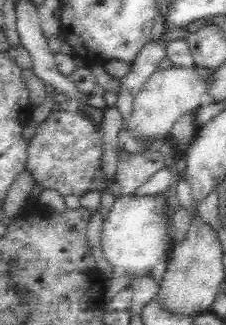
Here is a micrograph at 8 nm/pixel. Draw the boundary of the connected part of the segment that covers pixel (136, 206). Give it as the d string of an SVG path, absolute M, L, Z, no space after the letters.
M157 194L117 197L103 221L100 237L103 255L109 264L123 268L123 271L131 276L147 276L162 258L168 258L173 244L172 237L168 233L167 208L163 197Z

